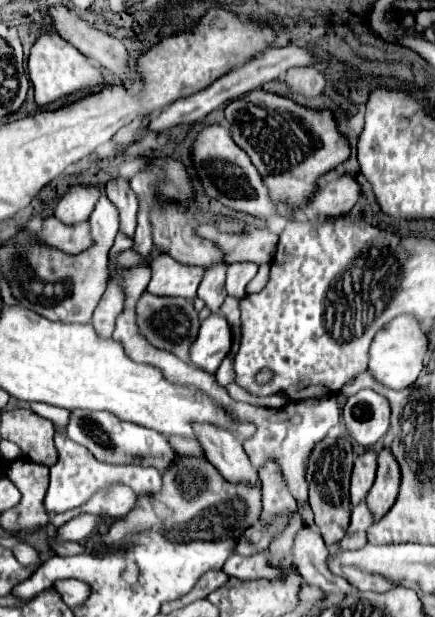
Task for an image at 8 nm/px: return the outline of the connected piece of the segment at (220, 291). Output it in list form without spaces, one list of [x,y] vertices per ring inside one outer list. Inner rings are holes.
[[[214,264],[204,268],[204,276],[198,286],[198,298],[202,298],[212,312],[220,312],[220,304],[228,296],[224,282],[226,282],[226,264]]]

